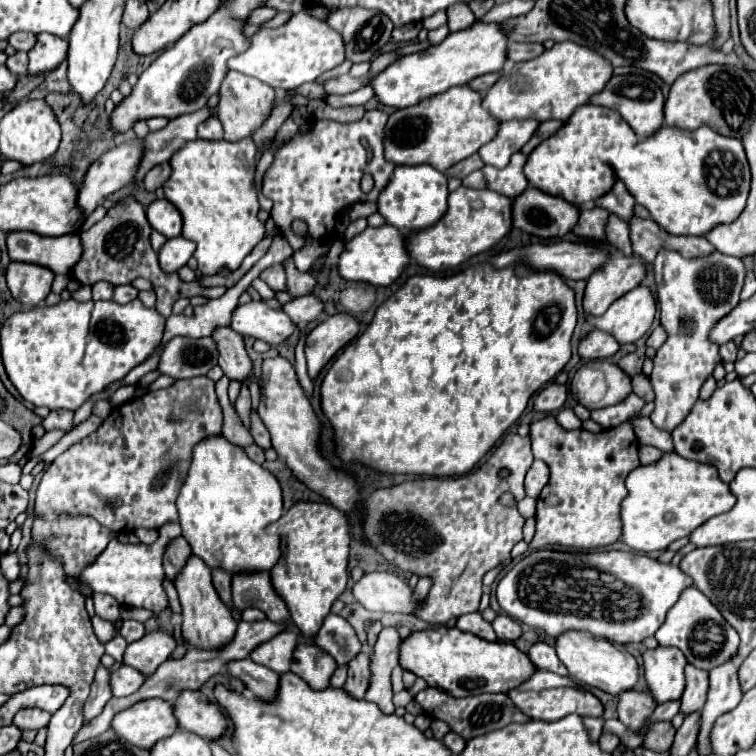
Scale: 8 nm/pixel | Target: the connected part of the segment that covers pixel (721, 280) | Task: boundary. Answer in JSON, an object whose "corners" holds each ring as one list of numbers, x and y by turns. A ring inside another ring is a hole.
{"corners":[[661,248,653,262,657,296,661,308,661,324,667,330,665,344,655,354,655,366,651,372,651,384,655,388,655,410,651,420,659,430,671,432,687,410,699,398,699,388,719,362,719,346,711,344,707,334,715,320,723,318,735,304,739,304,739,292,743,288,745,268,735,256,715,252,703,260,687,260,675,250]]}

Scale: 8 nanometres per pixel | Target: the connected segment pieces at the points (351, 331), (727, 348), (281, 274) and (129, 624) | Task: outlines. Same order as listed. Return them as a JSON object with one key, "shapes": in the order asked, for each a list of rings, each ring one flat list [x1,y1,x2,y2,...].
{"shapes":[[[337,312,317,324,307,338,305,356,311,378,317,378,321,368,335,356,339,348,349,344,361,330,361,320,349,312]],[[730,341,723,346,720,346,720,356,722,362,735,362,737,359,738,347]],[[269,266,261,272,259,278,265,280,273,290,285,290,285,270,283,270,283,266]],[[123,620,119,624,119,634,131,644,131,642,143,638,145,636,145,630,143,630,143,624,137,622,137,620]]]}

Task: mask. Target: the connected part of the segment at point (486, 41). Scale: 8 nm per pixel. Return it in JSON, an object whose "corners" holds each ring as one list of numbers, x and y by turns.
{"corners":[[475,22,471,28,449,34,441,42,441,56,405,58,405,62,407,62,405,66,395,66,395,74,393,66,389,66,387,74,379,74,371,82,379,102,393,108,405,108,417,104,427,96,441,94,451,86,469,84,469,80,477,76,489,72,501,72,507,62,507,30,503,30,495,22]]}

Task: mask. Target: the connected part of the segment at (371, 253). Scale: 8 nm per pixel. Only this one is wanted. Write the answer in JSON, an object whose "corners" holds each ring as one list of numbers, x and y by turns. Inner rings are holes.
{"corners":[[383,224,379,228,367,226,351,242,347,242,337,268,345,280,369,282,373,286,389,286,401,276,401,272,407,268,409,262,411,262,411,256,405,246,405,236,399,230,395,230,391,224]]}

